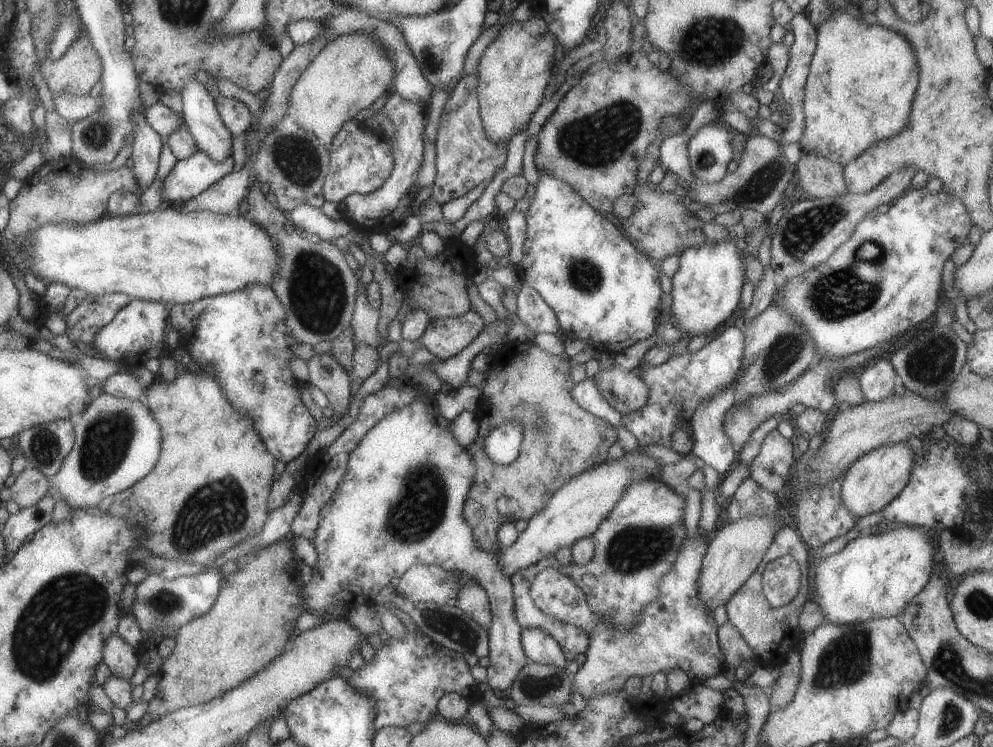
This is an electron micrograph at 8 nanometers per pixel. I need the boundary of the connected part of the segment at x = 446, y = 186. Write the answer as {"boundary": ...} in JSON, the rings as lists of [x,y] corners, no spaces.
{"boundary":[[[476,90],[468,93],[466,102],[457,110],[441,118],[439,129],[435,142],[437,175],[431,198],[442,206],[450,200],[466,196],[475,185],[492,178],[497,173],[496,169],[506,162],[508,143],[497,145],[489,141],[479,113]]]}

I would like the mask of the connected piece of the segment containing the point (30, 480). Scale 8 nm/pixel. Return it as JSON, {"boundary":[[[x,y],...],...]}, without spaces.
{"boundary":[[[29,466],[13,477],[9,486],[11,498],[20,508],[34,506],[49,494],[48,477]]]}

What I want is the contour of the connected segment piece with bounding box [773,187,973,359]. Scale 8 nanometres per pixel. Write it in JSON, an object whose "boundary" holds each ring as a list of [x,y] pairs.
{"boundary":[[[927,187],[911,188],[890,204],[886,214],[866,217],[845,242],[822,264],[807,270],[804,275],[778,284],[773,301],[786,307],[814,339],[817,359],[845,357],[915,331],[932,318],[940,306],[939,292],[942,268],[954,250],[968,238],[972,214],[955,196],[943,190],[934,194]]]}

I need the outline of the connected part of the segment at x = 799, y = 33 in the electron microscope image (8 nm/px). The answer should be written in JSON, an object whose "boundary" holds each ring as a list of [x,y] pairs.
{"boundary":[[[796,13],[790,22],[789,29],[794,33],[795,41],[789,49],[789,63],[779,84],[785,100],[783,108],[787,118],[780,144],[802,142],[803,140],[803,134],[806,130],[806,115],[803,109],[805,86],[809,75],[809,66],[811,65],[817,45],[817,28],[805,13]]]}

